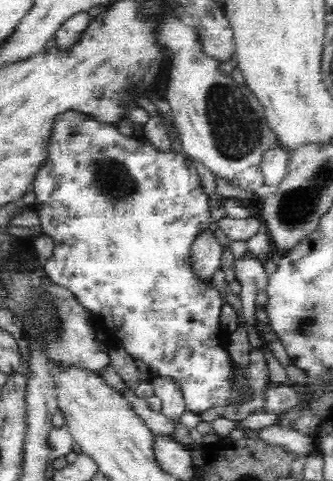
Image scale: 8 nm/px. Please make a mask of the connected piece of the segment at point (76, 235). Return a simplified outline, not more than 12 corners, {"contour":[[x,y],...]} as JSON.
{"contour":[[65,111],[42,266],[186,410],[248,402],[187,154]]}

